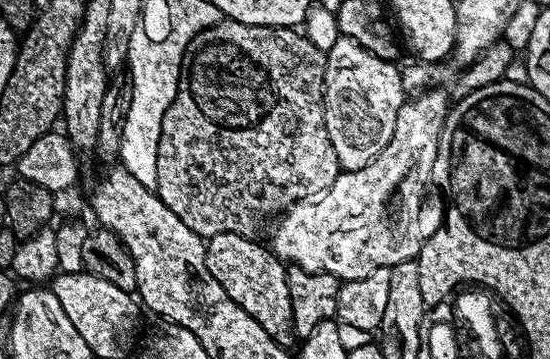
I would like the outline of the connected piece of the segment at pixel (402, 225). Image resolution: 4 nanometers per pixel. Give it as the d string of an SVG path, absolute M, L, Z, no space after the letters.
M424 89L413 94L398 109L398 121L394 125L394 137L365 167L357 171L341 170L340 176L322 194L311 201L293 203L283 212L276 236L270 242L270 250L285 264L301 267L314 273L330 273L341 281L366 277L374 269L391 268L408 259L416 259L422 246L420 235L420 199L428 178L433 178L438 167L442 125L448 116L450 99L440 89Z

